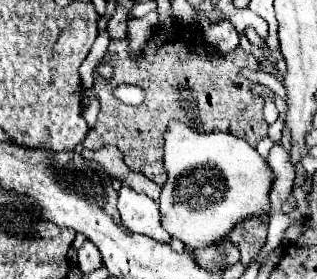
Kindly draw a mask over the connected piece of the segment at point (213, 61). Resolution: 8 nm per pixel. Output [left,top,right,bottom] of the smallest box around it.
[82,21,268,187]

